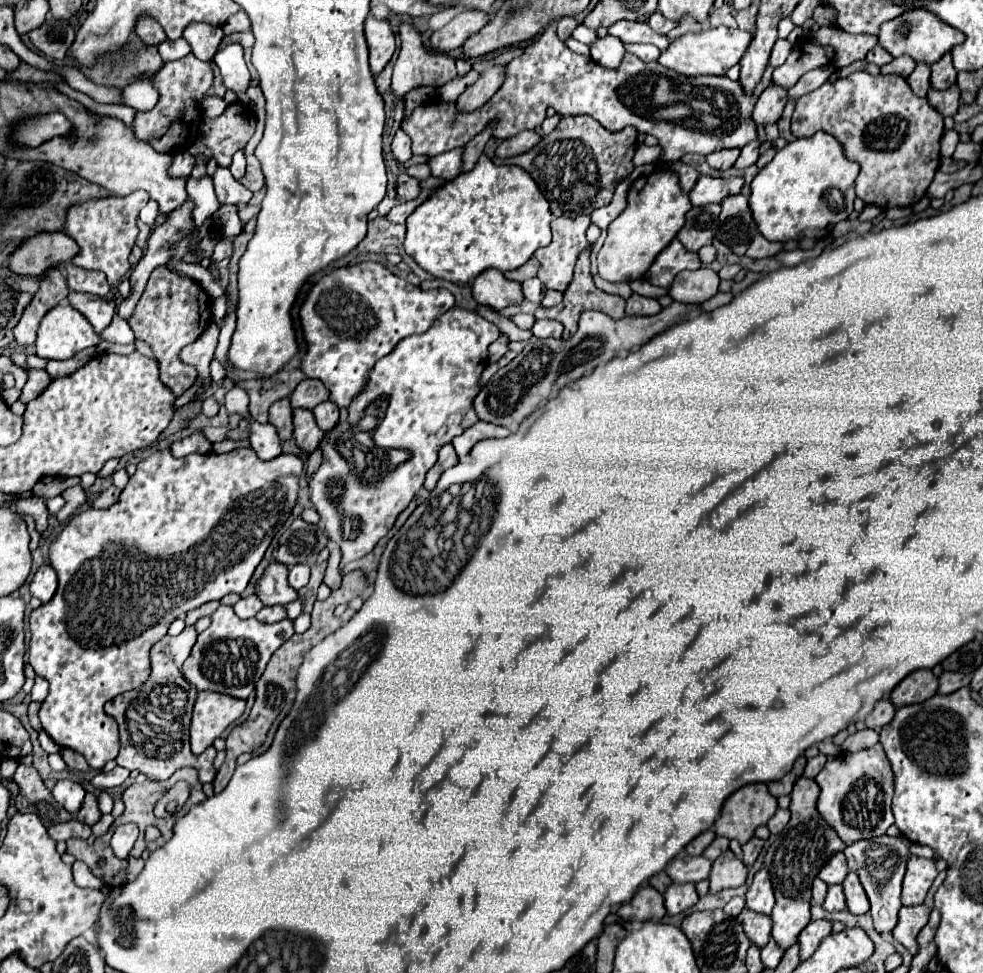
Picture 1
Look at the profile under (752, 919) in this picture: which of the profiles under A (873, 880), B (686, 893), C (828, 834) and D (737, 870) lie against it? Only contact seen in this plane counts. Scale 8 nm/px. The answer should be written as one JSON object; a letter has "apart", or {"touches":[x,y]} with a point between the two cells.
{"A":"apart","B":"apart","C":{"touches":[771,926]},"D":"apart"}

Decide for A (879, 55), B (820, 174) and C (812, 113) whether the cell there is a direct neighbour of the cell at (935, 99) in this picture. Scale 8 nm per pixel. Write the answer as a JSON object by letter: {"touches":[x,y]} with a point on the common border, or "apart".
{"A":"apart","B":"apart","C":{"touches":[934,107]}}

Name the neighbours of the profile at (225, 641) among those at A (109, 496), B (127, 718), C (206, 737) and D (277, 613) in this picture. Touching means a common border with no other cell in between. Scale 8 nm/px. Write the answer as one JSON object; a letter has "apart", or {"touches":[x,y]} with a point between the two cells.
{"A":"apart","B":{"touches":[184,661]},"C":{"touches":[223,693]},"D":{"touches":[269,623]}}

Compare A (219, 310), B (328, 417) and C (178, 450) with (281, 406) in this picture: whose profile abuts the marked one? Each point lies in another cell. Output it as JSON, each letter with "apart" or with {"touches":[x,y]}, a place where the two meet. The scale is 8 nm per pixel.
{"A":"apart","B":"apart","C":"apart"}

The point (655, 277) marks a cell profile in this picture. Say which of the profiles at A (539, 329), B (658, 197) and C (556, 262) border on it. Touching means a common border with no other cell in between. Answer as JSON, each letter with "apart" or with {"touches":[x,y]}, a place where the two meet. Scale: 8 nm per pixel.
{"A":"apart","B":{"touches":[657,255]},"C":"apart"}

